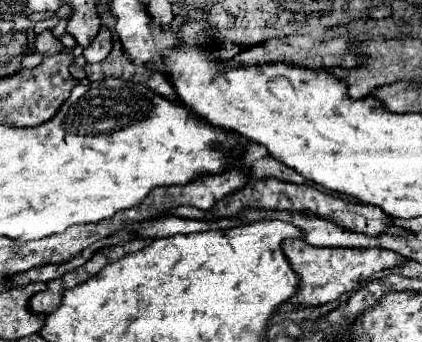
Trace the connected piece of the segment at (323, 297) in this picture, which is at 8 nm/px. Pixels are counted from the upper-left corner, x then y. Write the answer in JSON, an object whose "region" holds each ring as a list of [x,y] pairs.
{"region":[[[287,239],[283,241],[283,253],[289,259],[293,271],[301,277],[299,291],[289,299],[299,305],[323,305],[339,299],[343,293],[353,291],[359,283],[371,279],[375,273],[405,265],[405,257],[393,251],[381,249],[331,249],[331,247],[313,247],[305,239]]]}

